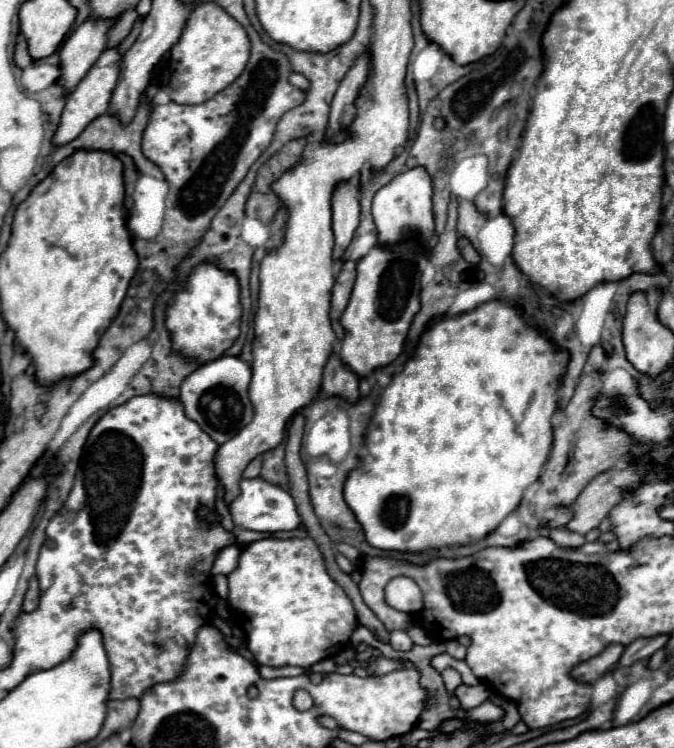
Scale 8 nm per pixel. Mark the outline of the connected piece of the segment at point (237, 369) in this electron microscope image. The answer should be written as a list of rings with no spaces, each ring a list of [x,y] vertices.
[[[221,356],[215,362],[199,366],[181,384],[179,400],[183,404],[185,416],[195,420],[203,432],[207,432],[219,446],[231,440],[239,430],[243,430],[253,418],[253,406],[247,396],[251,382],[251,368],[237,356]]]

